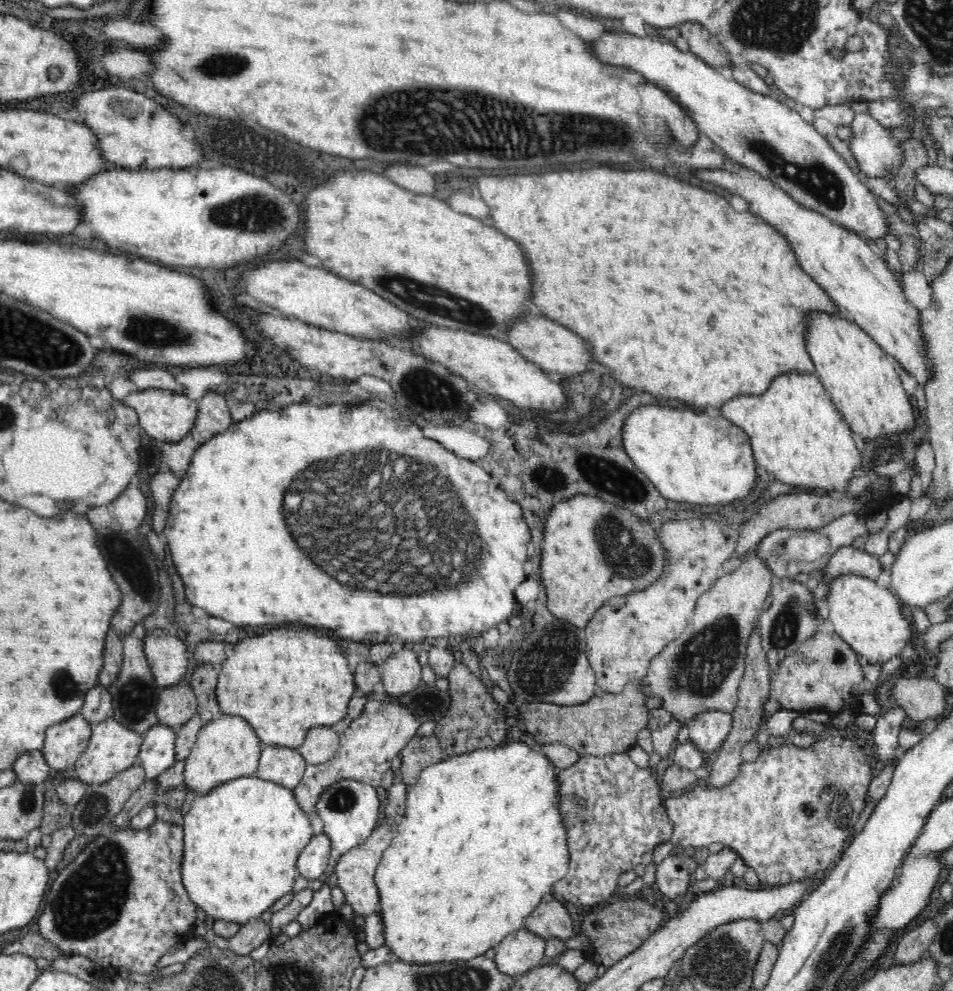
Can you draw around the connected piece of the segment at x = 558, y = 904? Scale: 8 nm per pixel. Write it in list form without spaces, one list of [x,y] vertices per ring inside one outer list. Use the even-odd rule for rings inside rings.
[[[552,893],[542,896],[540,904],[526,917],[525,930],[540,935],[544,940],[558,937],[565,941],[574,937],[574,920],[563,902]]]

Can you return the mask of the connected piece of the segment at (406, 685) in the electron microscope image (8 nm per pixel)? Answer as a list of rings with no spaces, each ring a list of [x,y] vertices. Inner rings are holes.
[[[409,646],[388,657],[378,671],[384,690],[392,697],[404,696],[422,682],[422,665],[418,664],[416,651]]]

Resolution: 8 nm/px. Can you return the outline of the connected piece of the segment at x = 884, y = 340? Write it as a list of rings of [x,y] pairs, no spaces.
[[[697,169],[696,176],[714,182],[742,196],[751,211],[782,233],[795,252],[796,260],[814,282],[817,282],[838,305],[839,312],[868,333],[888,355],[894,357],[922,386],[930,378],[930,364],[925,355],[920,309],[906,298],[898,278],[892,272],[891,258],[881,254],[864,236],[835,224],[818,211],[802,207],[792,196],[756,171],[742,169]]]

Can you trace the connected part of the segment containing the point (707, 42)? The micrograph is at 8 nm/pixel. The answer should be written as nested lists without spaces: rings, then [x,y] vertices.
[[[683,22],[678,26],[681,35],[688,41],[690,51],[712,67],[728,69],[732,62],[717,37],[696,22]]]

